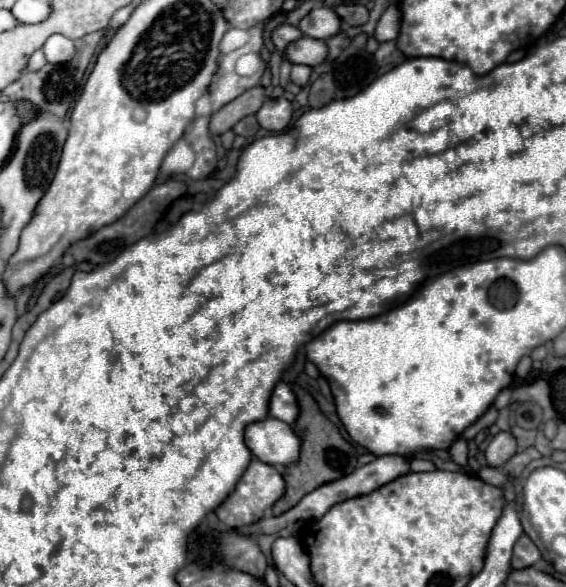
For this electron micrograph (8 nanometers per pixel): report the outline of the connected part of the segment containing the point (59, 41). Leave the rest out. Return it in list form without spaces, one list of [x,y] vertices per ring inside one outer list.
[[[51,35],[43,45],[43,53],[49,63],[67,63],[75,55],[75,45],[65,35]]]

